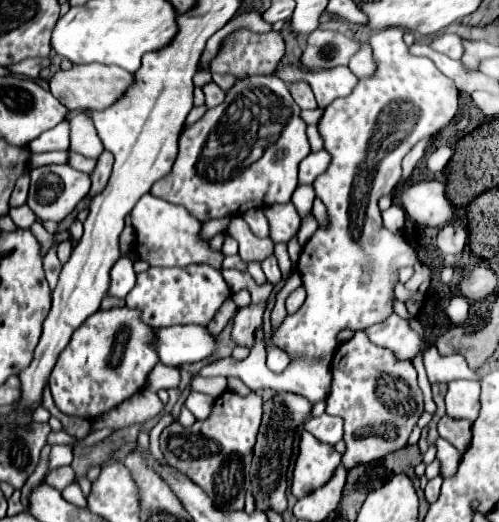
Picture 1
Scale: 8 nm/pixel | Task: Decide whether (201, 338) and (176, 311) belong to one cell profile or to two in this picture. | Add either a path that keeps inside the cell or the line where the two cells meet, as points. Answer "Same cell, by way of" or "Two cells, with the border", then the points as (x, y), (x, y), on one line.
Two cells, with the border (156, 329), (190, 324), (207, 326)

